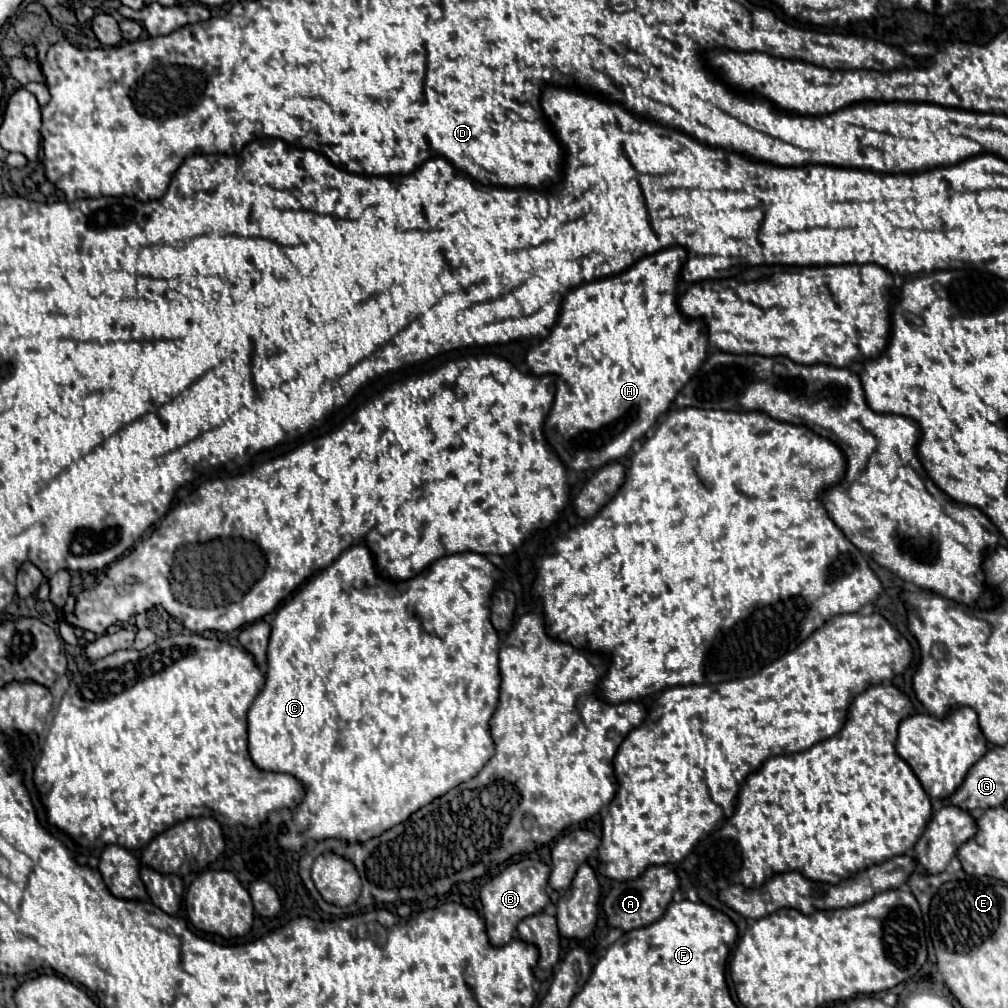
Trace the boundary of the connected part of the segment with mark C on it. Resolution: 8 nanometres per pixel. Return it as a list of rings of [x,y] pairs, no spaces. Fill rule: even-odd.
[[[364,543],[352,547],[352,549],[346,549],[330,567],[322,569],[318,575],[314,575],[312,579],[308,579],[308,583],[296,591],[292,595],[290,601],[286,601],[278,611],[276,611],[276,617],[272,621],[272,635],[270,635],[270,643],[268,643],[268,653],[266,653],[266,659],[268,659],[268,671],[266,671],[266,685],[264,689],[260,691],[260,695],[254,699],[250,711],[248,711],[248,751],[250,751],[250,757],[254,761],[254,765],[260,769],[260,771],[272,771],[272,773],[288,773],[292,777],[296,777],[302,787],[304,787],[304,799],[294,807],[290,809],[292,813],[292,819],[280,827],[278,835],[276,835],[276,845],[280,849],[286,849],[286,851],[300,851],[308,841],[322,841],[322,839],[328,839],[328,837],[338,837],[342,841],[348,841],[348,843],[366,843],[366,839],[372,839],[374,835],[382,835],[382,831],[388,831],[390,827],[406,821],[414,811],[418,811],[420,807],[432,803],[434,799],[442,797],[444,793],[448,793],[450,789],[454,789],[458,783],[464,783],[464,781],[470,781],[482,767],[484,763],[494,755],[494,743],[492,743],[492,737],[490,737],[490,731],[488,731],[488,719],[490,715],[494,713],[496,709],[496,703],[498,703],[498,689],[500,689],[500,673],[498,673],[498,635],[490,623],[490,595],[492,595],[492,589],[494,589],[494,583],[496,579],[500,577],[498,569],[484,557],[484,555],[478,555],[478,553],[456,553],[456,555],[446,555],[446,557],[440,557],[438,561],[434,561],[430,565],[432,569],[424,569],[420,575],[416,575],[414,579],[408,579],[408,581],[400,581],[400,583],[392,583],[392,581],[386,581],[382,577],[376,575],[374,571],[374,559],[368,551],[368,547]]]

